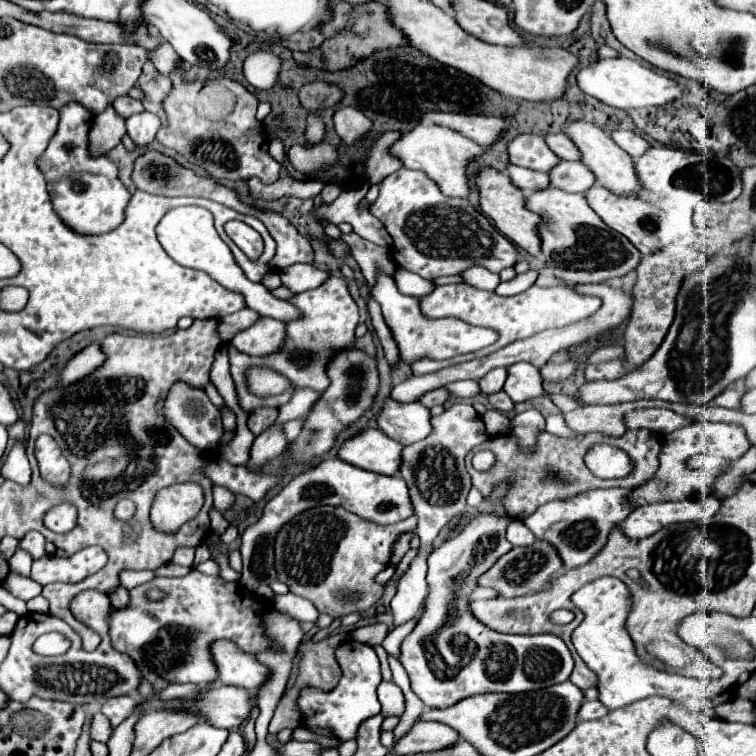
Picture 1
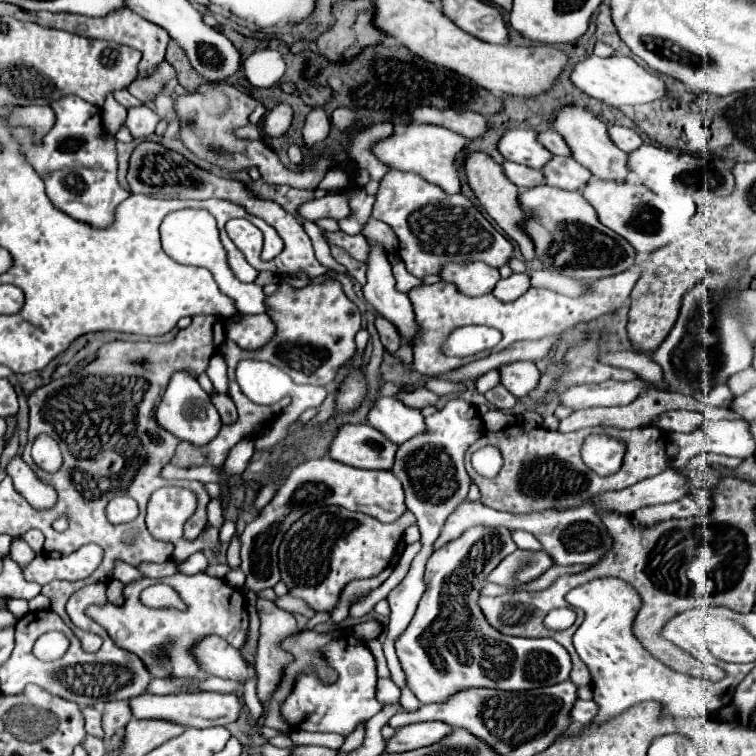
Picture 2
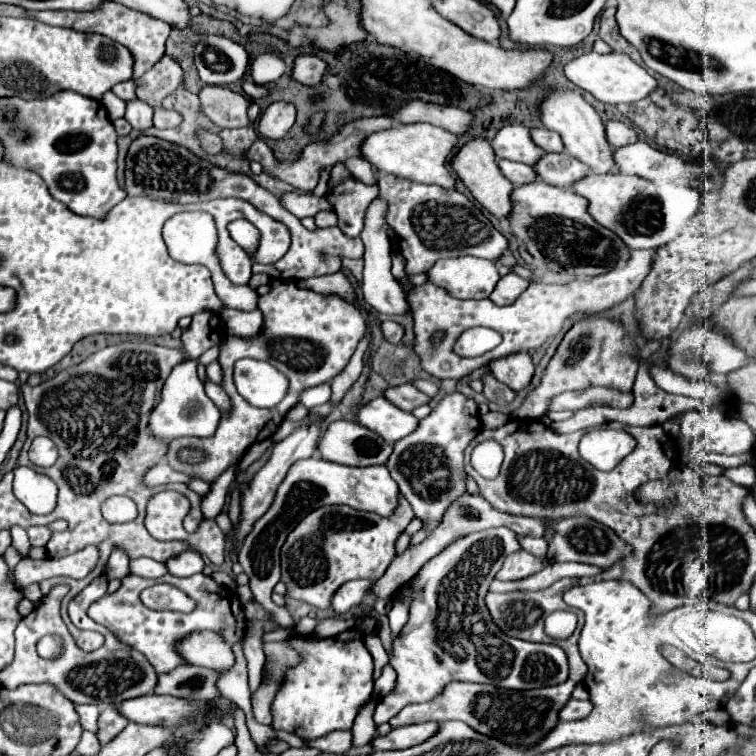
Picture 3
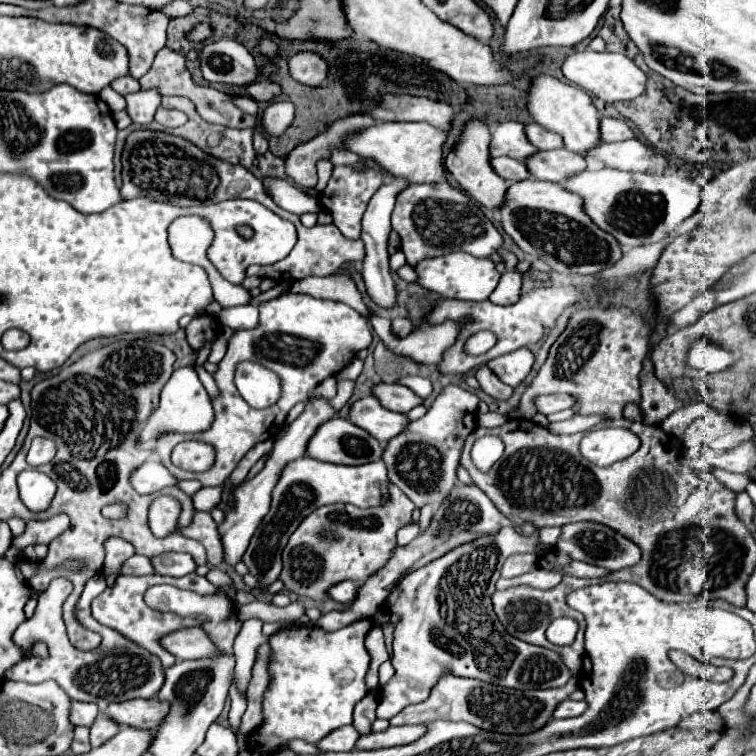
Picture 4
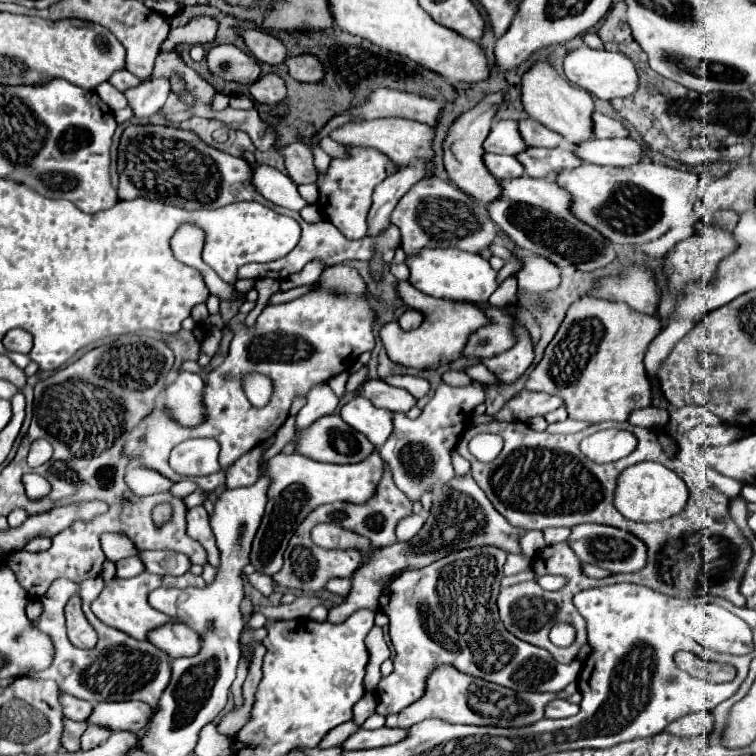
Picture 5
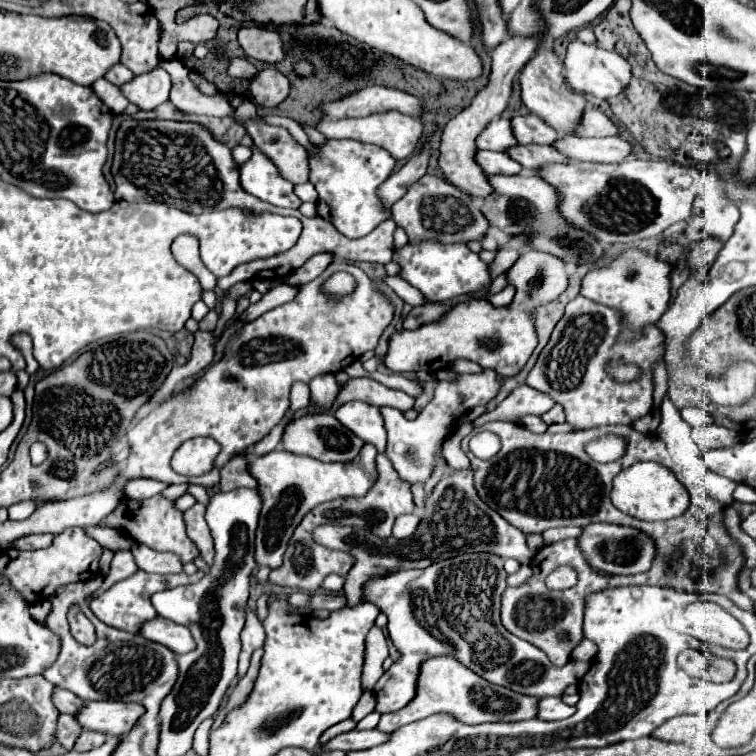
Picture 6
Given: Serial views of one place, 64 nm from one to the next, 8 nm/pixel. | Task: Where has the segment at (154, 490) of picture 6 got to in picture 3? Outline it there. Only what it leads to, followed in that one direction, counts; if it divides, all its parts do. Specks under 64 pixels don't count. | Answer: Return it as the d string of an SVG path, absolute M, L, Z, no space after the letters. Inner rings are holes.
M160 460L158 464L154 464L150 468L150 472L144 474L146 478L142 480L148 488L154 488L154 486L164 486L164 484L170 484L170 482L188 482L190 476L184 476L180 472L174 472L164 460Z

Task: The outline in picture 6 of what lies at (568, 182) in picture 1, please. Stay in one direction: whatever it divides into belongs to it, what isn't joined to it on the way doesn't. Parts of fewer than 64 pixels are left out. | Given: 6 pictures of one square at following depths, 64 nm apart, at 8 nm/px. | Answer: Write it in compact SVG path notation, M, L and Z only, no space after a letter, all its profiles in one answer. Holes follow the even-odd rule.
M516 144L508 148L506 154L528 170L536 170L552 162L566 162L566 158L560 152L556 152L554 146L540 146L540 144L526 144L526 146Z

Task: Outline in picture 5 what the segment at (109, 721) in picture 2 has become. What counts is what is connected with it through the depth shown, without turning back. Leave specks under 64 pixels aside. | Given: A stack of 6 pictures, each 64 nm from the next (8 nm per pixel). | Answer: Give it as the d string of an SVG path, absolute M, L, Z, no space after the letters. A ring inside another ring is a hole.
M88 726L86 732L80 738L80 748L82 750L92 750L98 744L102 744L106 738L110 736L110 732L106 728L96 728L96 726Z

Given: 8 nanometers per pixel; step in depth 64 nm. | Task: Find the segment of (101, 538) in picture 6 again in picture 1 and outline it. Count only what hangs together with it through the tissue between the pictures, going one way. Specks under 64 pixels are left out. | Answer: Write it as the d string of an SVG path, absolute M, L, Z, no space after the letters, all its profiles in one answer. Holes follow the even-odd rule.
M122 570L120 572L120 584L124 586L124 588L136 588L136 586L140 586L140 584L144 584L144 582L148 582L148 580L152 580L154 578L154 572L150 572L150 570L146 570L146 572L138 572L138 570Z

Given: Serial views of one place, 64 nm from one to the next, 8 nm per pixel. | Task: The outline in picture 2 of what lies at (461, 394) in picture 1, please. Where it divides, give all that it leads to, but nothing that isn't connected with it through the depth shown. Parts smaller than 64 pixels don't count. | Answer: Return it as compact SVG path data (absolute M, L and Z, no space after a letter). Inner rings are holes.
M430 380L424 388L426 388L426 390L434 390L438 396L464 390L464 386L462 386L462 384L456 384L456 382L446 382L446 380Z

